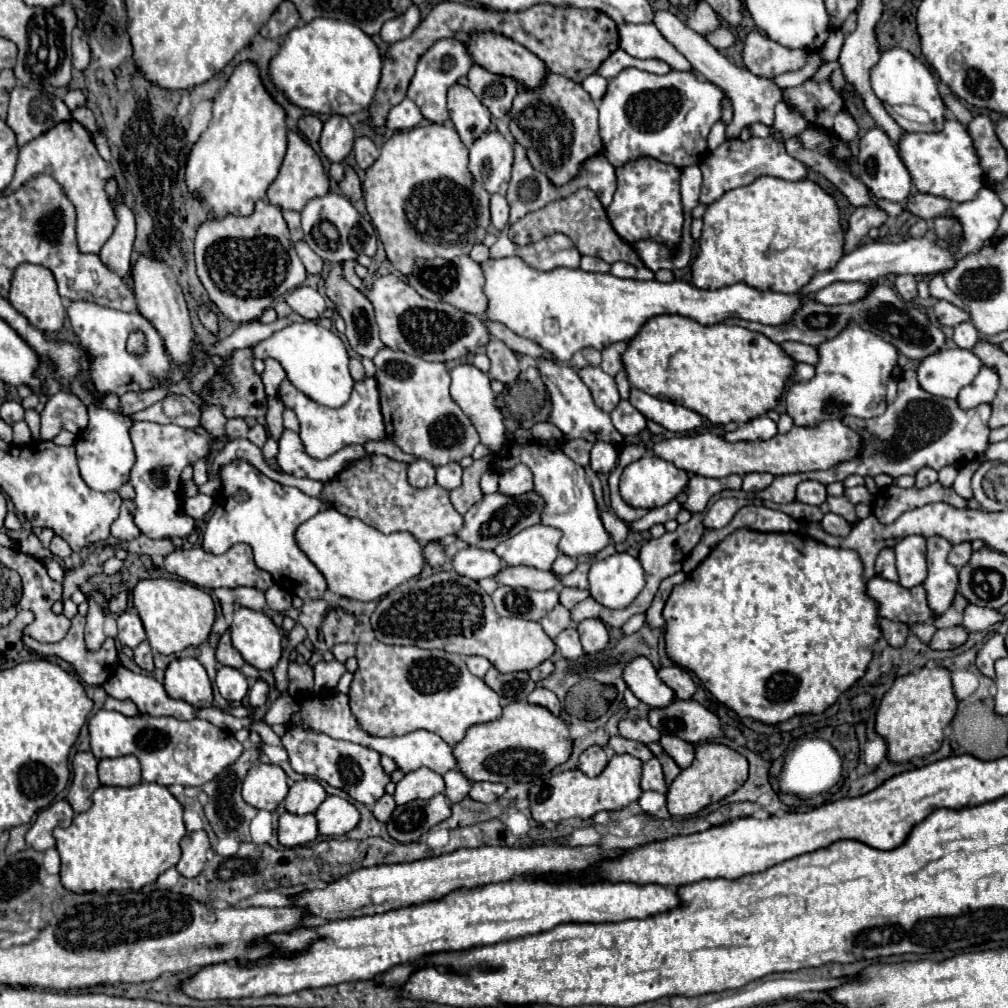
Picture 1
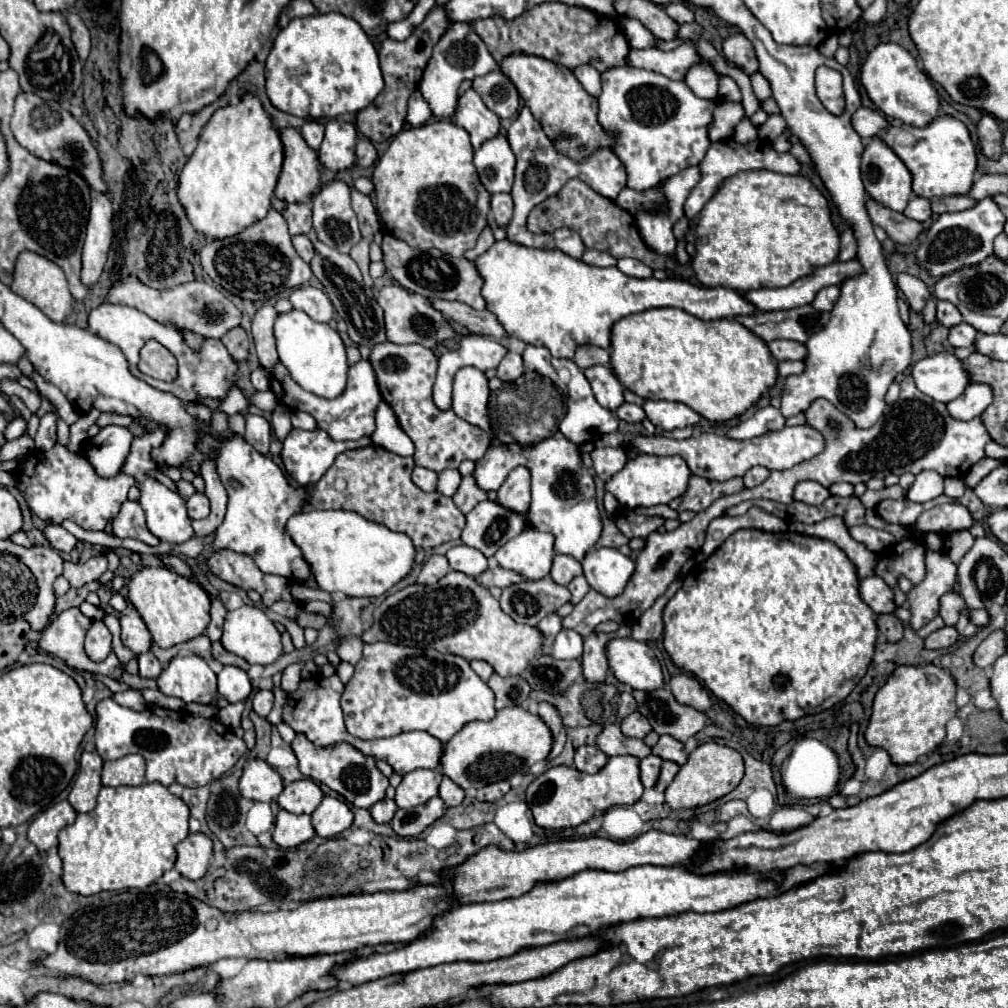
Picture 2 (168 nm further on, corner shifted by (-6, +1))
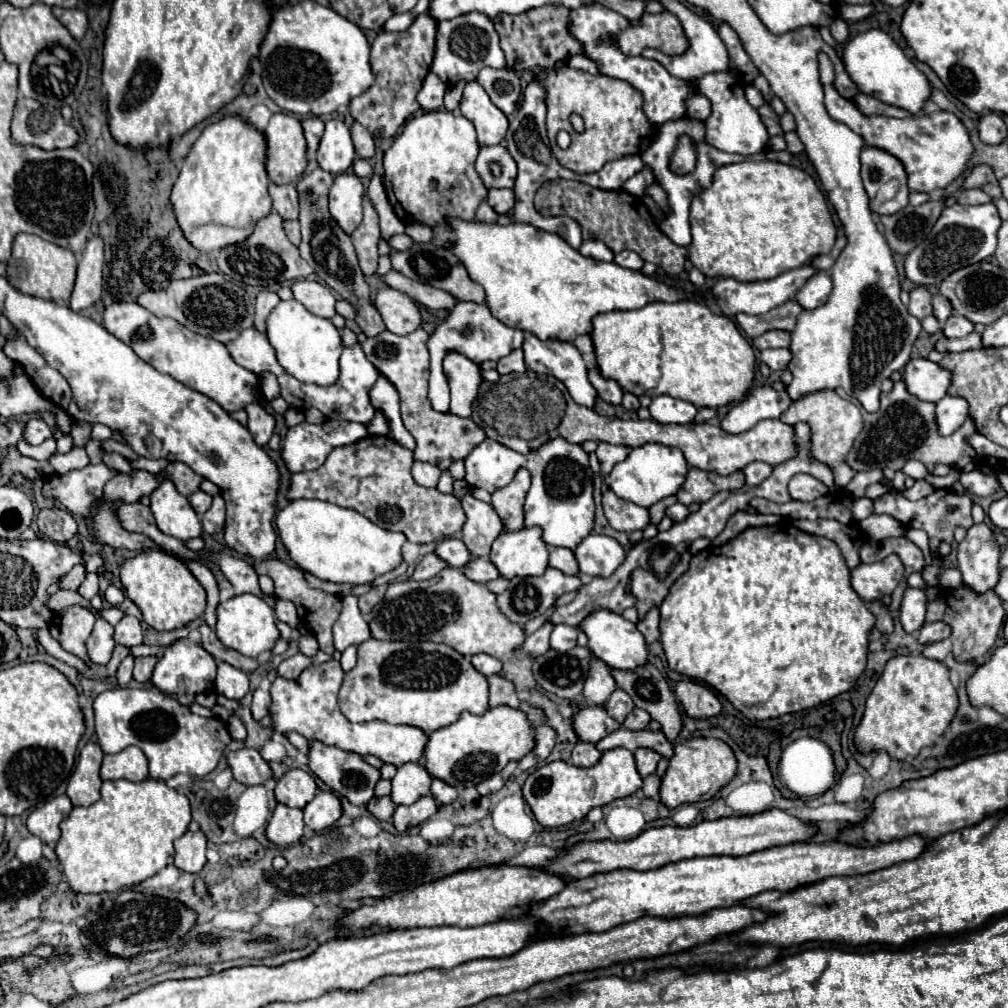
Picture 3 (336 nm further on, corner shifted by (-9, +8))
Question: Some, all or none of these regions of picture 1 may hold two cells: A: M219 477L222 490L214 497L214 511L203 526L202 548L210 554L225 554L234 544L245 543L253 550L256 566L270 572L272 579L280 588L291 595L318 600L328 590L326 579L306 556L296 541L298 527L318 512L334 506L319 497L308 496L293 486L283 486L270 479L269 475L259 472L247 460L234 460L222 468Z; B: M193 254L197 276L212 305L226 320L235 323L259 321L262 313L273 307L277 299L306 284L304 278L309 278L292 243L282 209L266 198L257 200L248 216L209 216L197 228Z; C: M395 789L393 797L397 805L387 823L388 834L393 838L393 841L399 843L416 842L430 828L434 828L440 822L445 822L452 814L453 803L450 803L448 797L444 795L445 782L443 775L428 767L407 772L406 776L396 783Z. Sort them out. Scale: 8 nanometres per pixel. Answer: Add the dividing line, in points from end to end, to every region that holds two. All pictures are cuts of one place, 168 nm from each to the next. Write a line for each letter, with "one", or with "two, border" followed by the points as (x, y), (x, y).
A: one
B: one
C: two, border (443, 793), (437, 793), (426, 799), (413, 799), (397, 805)

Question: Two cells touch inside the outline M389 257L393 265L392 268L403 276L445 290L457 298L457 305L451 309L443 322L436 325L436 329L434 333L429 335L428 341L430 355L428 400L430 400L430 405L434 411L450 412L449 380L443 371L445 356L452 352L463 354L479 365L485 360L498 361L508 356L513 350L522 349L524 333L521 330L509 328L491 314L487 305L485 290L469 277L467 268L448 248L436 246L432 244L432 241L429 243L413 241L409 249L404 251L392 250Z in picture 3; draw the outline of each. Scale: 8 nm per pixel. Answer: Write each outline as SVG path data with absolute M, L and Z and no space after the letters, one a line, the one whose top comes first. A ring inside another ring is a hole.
M413 241L409 249L404 251L392 250L389 257L393 265L392 268L403 276L411 278L411 280L417 280L417 282L445 290L455 296L457 301L475 302L475 304L487 303L487 296L483 287L469 277L467 268L448 248L436 246L432 244L432 241L429 243Z
M457 301L448 317L438 325L434 333L429 335L428 349L430 355L430 376L428 386L428 400L434 411L450 412L451 393L449 380L443 371L443 360L447 354L455 352L463 354L474 363L482 364L485 360L498 361L508 356L516 349L522 349L524 333L521 330L509 328L491 314L487 303Z

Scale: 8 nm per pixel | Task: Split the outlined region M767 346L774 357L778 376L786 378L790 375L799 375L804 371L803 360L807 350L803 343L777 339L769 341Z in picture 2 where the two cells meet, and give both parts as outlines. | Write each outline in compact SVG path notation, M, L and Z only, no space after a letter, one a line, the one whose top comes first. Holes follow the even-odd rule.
M788 339L769 341L767 346L775 362L787 360L803 361L807 354L803 343Z
M787 360L775 362L776 369L778 369L778 376L789 377L790 375L799 375L804 371L803 361Z

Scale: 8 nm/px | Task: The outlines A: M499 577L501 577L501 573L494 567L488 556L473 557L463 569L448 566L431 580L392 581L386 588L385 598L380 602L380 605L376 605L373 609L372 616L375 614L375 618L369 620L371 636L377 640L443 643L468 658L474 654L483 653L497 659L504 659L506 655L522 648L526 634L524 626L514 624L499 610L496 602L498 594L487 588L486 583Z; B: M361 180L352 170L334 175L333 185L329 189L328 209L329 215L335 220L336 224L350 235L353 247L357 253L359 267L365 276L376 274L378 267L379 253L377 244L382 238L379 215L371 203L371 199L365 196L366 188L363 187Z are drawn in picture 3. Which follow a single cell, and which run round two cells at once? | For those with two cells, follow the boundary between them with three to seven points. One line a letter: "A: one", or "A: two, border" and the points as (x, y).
A: two, border (462, 569), (471, 579), (485, 584)
B: two, border (365, 196), (363, 200), (364, 214), (356, 228), (349, 234)

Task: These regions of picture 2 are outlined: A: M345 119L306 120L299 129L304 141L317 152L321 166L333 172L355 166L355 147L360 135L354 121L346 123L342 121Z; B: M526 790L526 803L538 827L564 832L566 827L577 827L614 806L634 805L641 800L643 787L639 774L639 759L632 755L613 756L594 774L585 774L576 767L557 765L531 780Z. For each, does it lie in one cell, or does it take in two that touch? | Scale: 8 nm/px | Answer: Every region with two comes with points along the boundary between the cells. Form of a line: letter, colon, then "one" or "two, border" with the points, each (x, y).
A: two, border (325, 121), (323, 138), (317, 152)
B: one

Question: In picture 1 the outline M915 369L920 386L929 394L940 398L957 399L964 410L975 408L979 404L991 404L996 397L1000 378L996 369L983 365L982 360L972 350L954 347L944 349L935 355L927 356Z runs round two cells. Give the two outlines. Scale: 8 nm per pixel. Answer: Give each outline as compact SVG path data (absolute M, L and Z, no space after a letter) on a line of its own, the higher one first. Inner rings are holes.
M954 347L927 356L915 369L920 386L940 398L957 399L960 390L974 381L983 362L972 350Z
M983 365L972 383L964 386L957 396L958 405L964 410L975 408L979 404L991 404L996 397L1000 378L996 369Z

